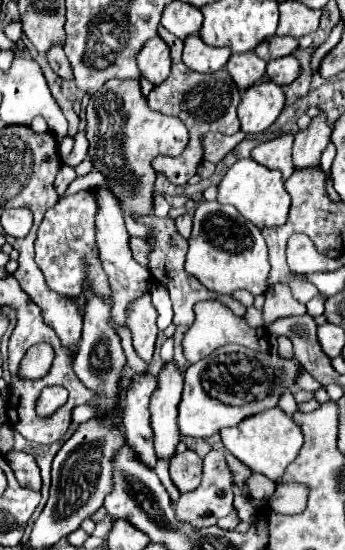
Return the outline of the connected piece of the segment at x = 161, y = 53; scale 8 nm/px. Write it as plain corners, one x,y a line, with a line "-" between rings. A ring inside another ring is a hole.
154,36
152,40
146,40
138,54
138,68
144,78
148,78
154,86
162,84
170,74
170,48
160,38

